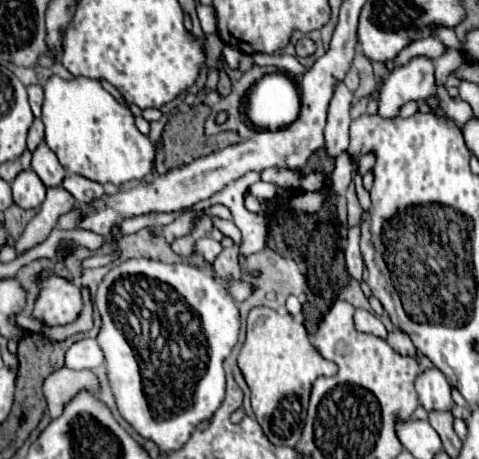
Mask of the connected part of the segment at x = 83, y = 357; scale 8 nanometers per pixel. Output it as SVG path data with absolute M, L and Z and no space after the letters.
M81 339L73 343L65 355L69 369L97 369L103 365L103 351L95 339Z

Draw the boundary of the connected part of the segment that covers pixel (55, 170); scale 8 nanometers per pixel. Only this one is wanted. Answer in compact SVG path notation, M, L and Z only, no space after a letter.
M41 143L35 153L33 153L33 161L31 161L31 169L37 173L37 177L43 181L43 185L47 187L57 187L61 185L61 181L65 179L65 169L59 163L57 155L45 145Z

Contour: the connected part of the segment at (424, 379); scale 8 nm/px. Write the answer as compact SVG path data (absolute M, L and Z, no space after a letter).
M423 369L419 373L419 377L415 379L415 389L419 395L421 405L431 411L447 411L453 407L453 399L451 399L451 385L447 381L447 377L437 369Z

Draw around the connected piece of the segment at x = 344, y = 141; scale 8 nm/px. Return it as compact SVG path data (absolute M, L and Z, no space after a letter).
M337 81L329 103L329 115L327 115L327 127L325 127L325 147L329 157L337 157L341 151L349 147L351 101L353 101L353 93L349 93L343 81Z

